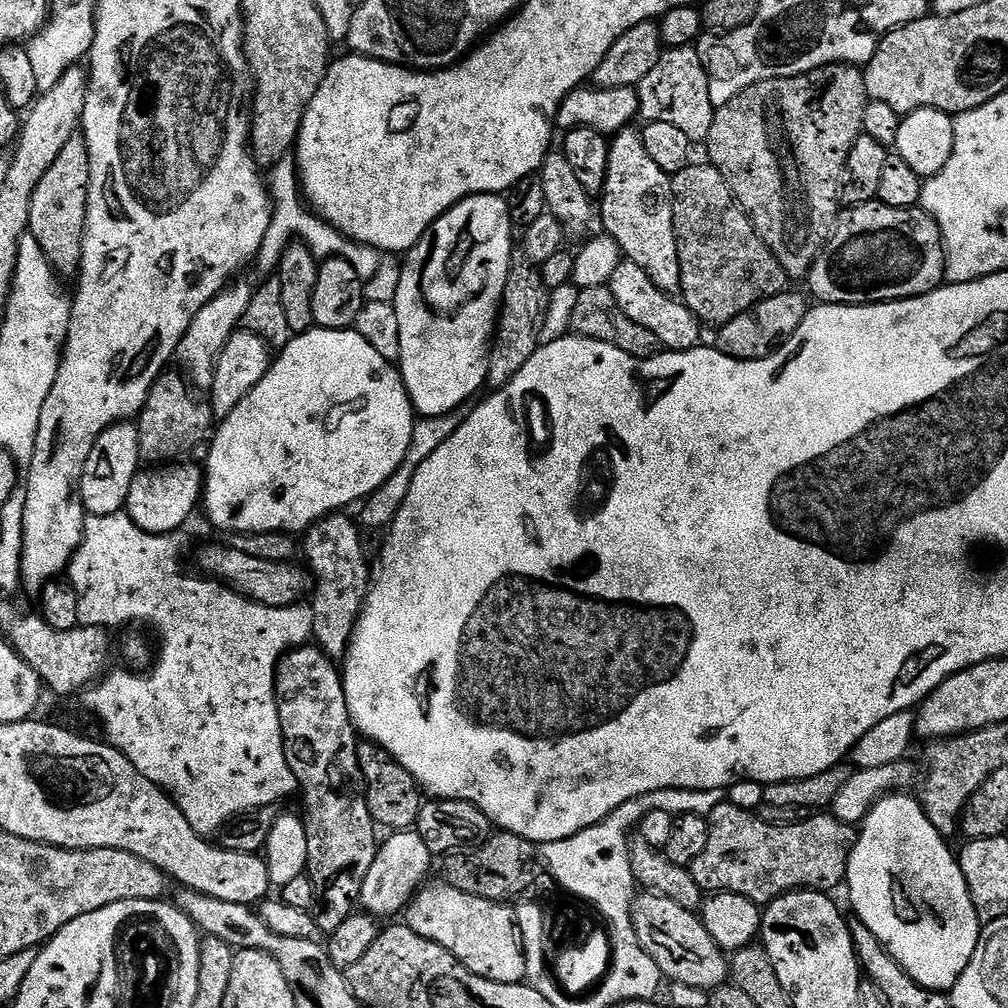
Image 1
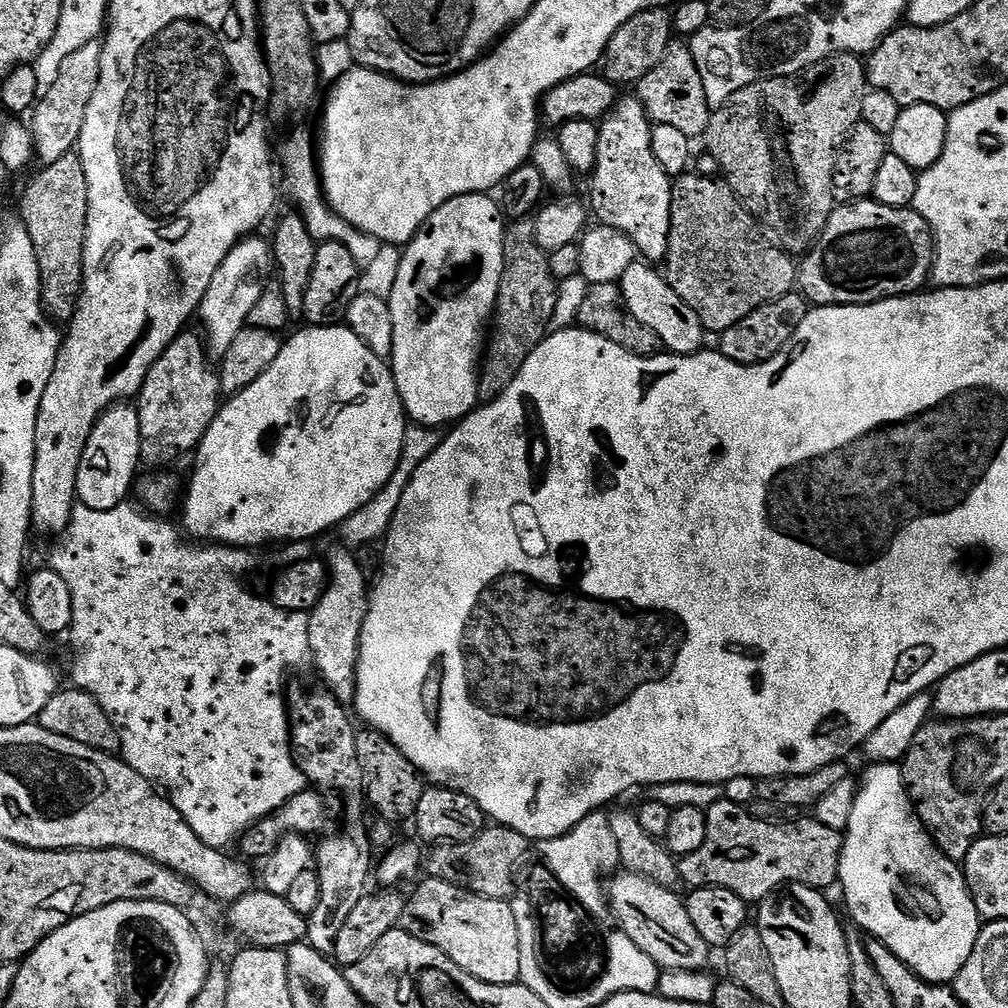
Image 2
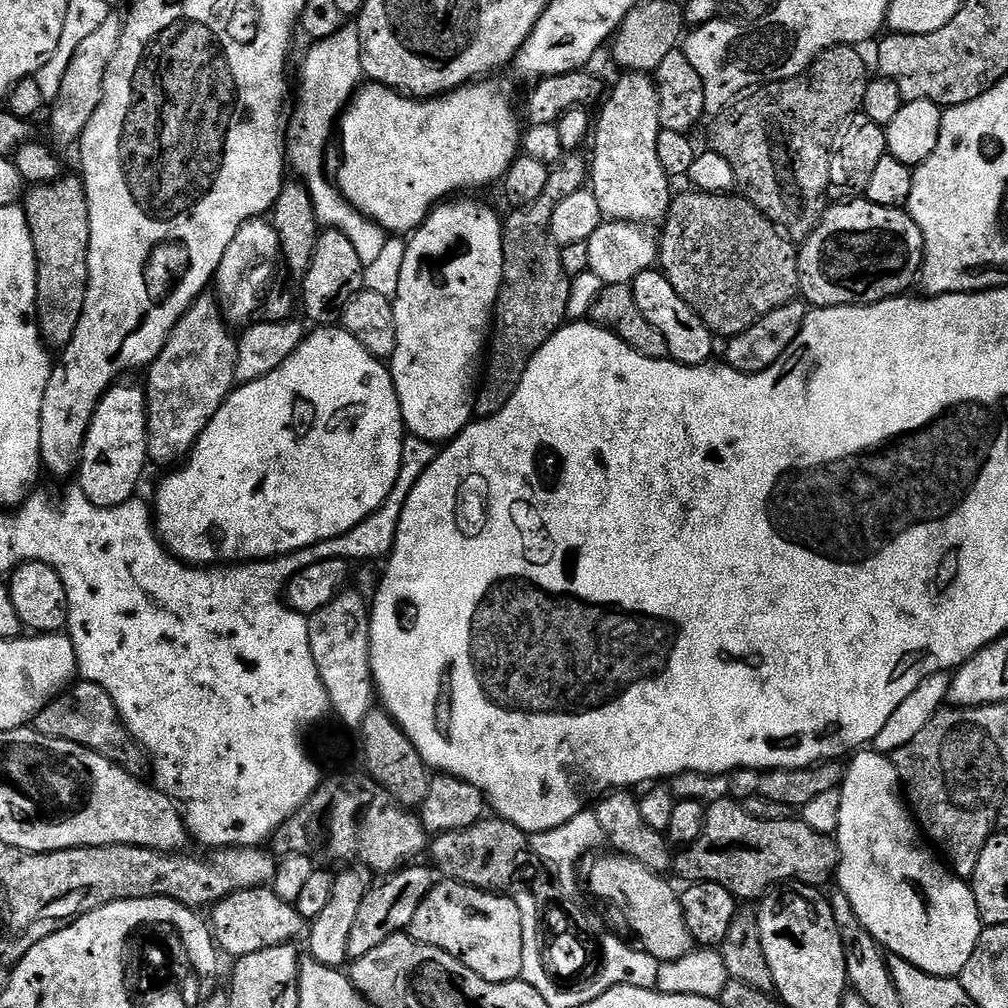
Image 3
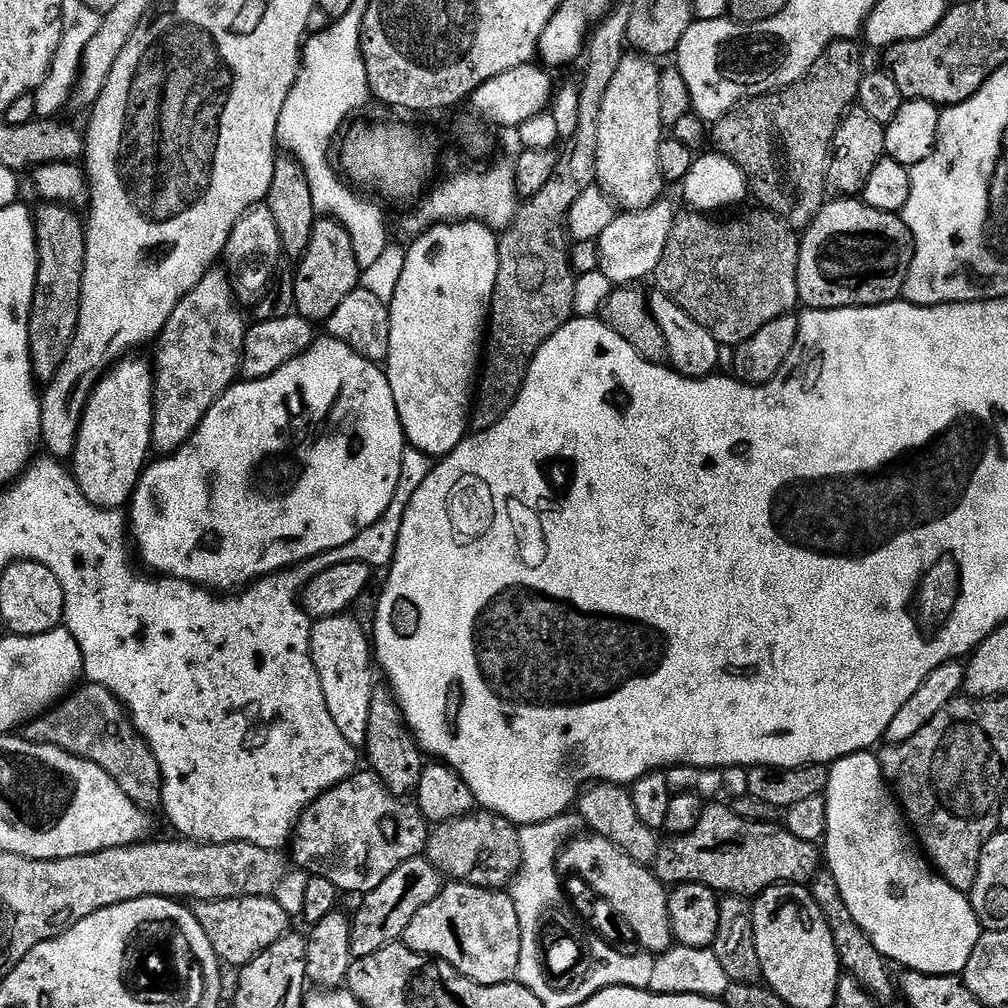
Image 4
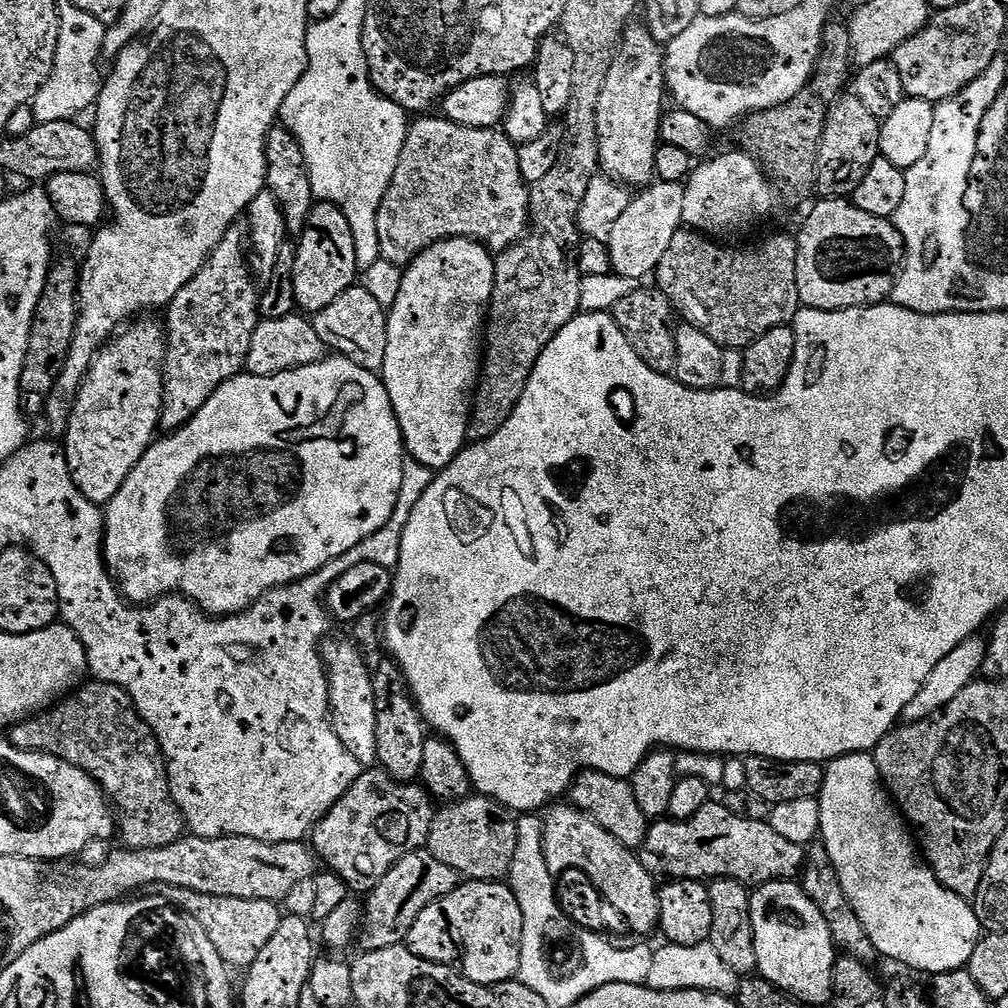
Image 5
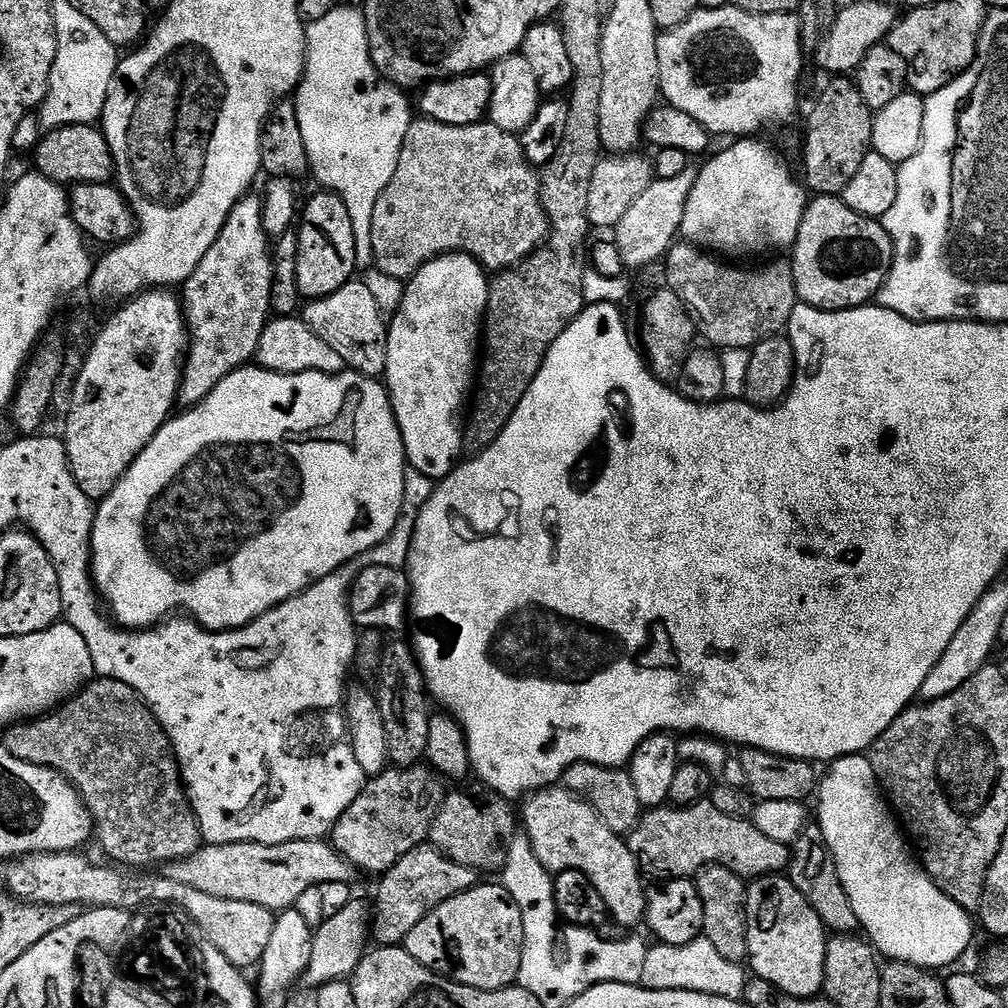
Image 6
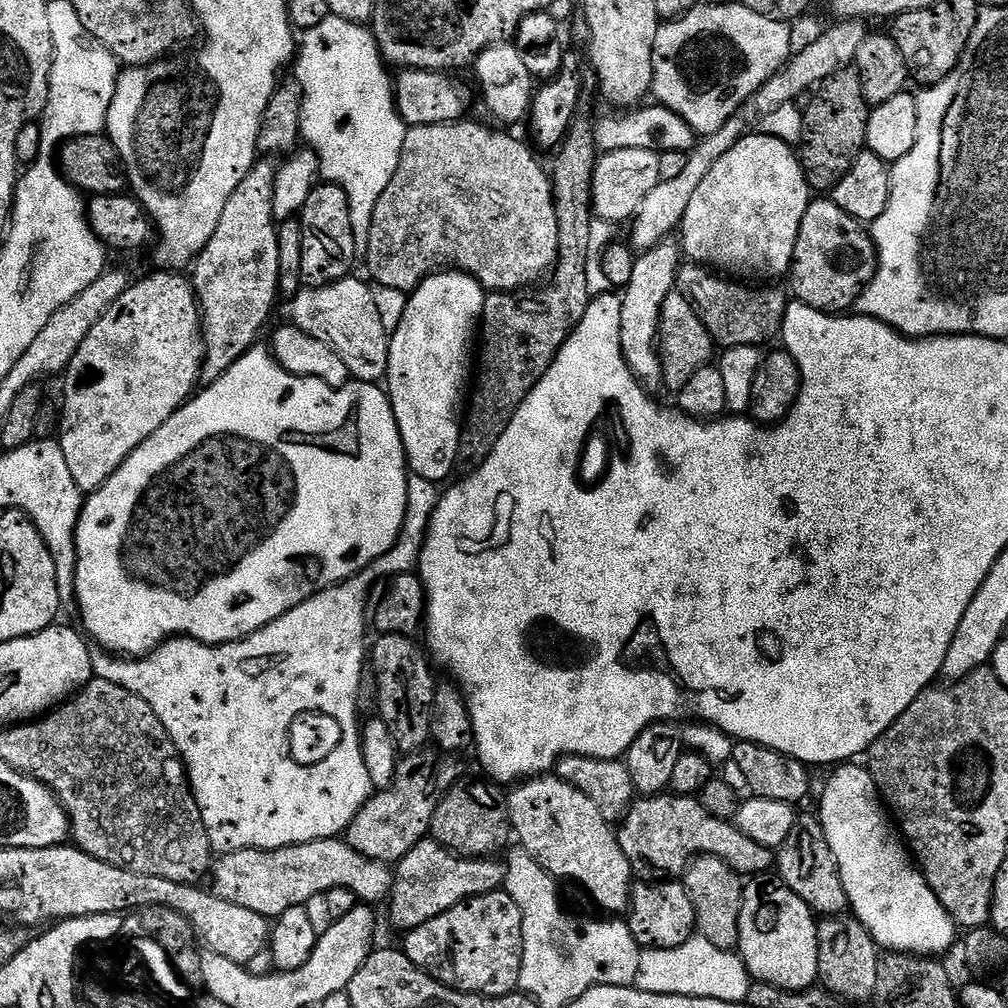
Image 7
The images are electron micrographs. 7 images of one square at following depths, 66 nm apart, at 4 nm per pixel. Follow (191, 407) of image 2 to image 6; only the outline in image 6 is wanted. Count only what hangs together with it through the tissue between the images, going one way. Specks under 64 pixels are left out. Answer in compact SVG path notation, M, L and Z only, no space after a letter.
M249 194L236 203L234 210L222 226L222 234L214 238L214 246L206 250L206 258L198 262L198 270L182 285L182 307L184 323L188 325L188 347L184 366L180 374L179 403L185 409L196 407L207 398L232 372L245 367L255 357L262 330L268 325L272 307L270 306L270 286L272 285L272 248L270 237L262 226L263 199Z

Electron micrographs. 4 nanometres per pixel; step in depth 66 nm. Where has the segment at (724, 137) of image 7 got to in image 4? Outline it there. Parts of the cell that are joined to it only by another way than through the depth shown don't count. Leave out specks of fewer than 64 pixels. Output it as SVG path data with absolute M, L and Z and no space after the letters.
M661 198L649 207L640 208L637 212L619 213L599 236L598 270L604 273L614 286L630 286L655 273L676 217L676 210L673 210L666 200Z

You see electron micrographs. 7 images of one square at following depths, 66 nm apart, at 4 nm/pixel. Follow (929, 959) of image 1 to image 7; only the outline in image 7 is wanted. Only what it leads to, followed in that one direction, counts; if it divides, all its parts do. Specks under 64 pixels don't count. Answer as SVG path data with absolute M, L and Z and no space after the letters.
M845 762L835 769L820 796L818 819L824 828L826 842L834 850L842 886L846 886L846 898L851 915L874 937L881 949L890 952L911 952L914 956L943 957L943 952L956 940L958 926L950 914L938 902L934 890L926 882L924 873L914 863L899 831L894 827L889 813L881 803L880 792L867 767L856 762Z

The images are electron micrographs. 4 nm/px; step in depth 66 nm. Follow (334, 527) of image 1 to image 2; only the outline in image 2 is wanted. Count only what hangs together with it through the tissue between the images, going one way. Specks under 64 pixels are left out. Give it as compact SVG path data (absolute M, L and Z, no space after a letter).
M339 546L326 556L328 582L324 585L322 598L307 613L310 630L310 660L320 671L323 685L348 706L356 698L356 671L360 657L360 639L368 613L370 595L369 577L362 574L355 555L347 547Z

